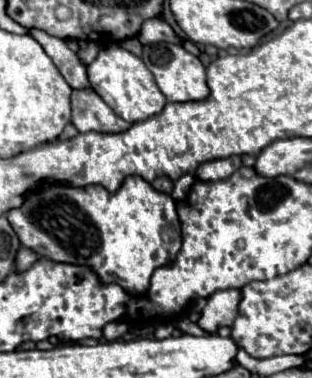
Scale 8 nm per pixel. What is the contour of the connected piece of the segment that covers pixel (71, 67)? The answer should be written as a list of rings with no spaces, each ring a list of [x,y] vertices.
[[[30,28],[28,32],[30,32],[30,36],[32,36],[34,40],[40,42],[40,46],[44,48],[44,52],[54,60],[56,68],[60,70],[60,74],[64,76],[64,80],[66,80],[72,88],[84,88],[84,86],[88,86],[86,68],[80,64],[76,52],[72,52],[62,38],[50,36],[48,32],[38,30],[38,28]]]

